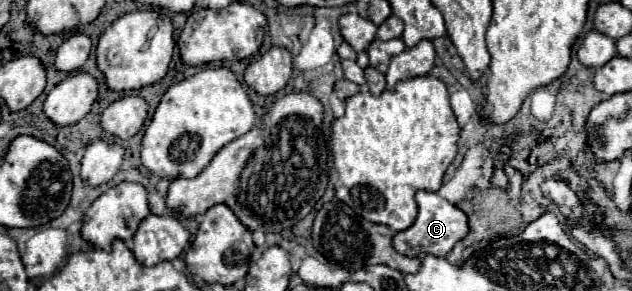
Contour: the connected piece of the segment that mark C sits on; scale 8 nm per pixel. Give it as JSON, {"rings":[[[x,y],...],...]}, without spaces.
{"rings":[[[418,190],[416,192],[416,202],[418,202],[418,218],[408,230],[398,232],[392,238],[394,248],[404,256],[418,256],[418,258],[426,256],[426,254],[446,256],[456,246],[456,242],[460,242],[470,232],[468,216],[458,206],[450,204],[448,200],[444,200],[436,192]]]}

